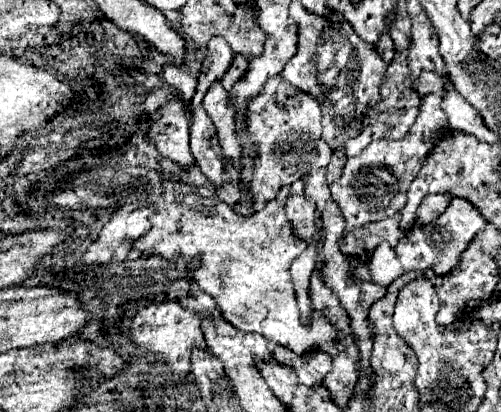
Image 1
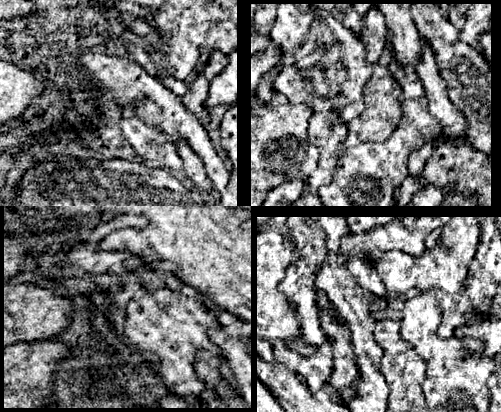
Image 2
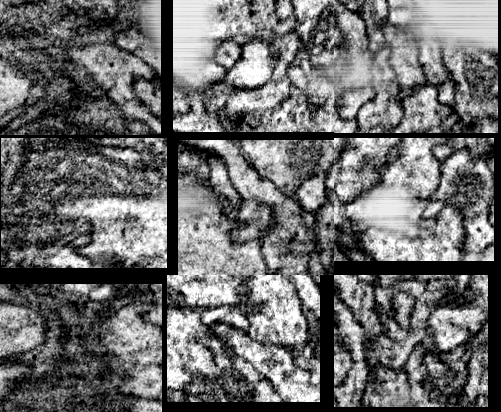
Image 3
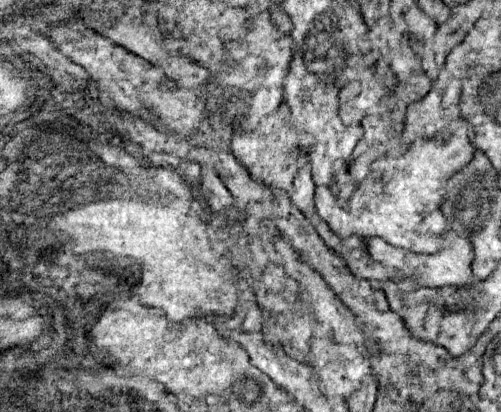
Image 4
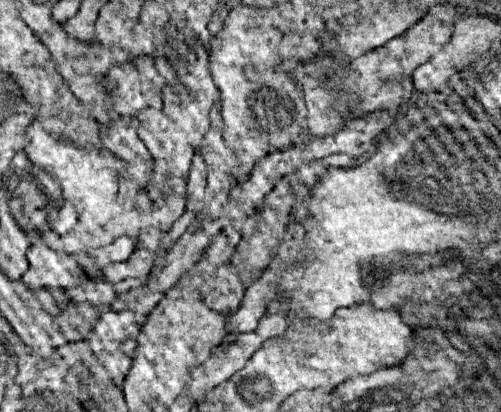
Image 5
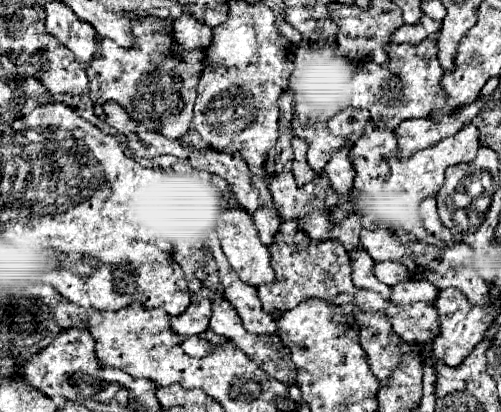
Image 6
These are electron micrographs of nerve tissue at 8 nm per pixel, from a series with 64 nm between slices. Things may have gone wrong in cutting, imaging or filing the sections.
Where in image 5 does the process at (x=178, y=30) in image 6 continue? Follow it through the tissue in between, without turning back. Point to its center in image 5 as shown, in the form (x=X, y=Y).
(x=293, y=46)

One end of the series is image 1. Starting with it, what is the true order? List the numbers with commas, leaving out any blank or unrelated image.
1, 2, 3, 4, 5, 6

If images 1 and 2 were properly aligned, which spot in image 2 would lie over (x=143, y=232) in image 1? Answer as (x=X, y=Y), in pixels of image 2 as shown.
(x=146, y=227)

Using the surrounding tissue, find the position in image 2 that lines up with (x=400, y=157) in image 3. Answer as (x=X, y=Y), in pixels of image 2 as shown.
(x=396, y=175)

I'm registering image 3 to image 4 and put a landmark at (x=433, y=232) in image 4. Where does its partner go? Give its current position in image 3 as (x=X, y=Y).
(x=426, y=218)

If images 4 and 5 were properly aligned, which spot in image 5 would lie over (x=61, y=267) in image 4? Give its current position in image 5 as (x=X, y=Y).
(x=439, y=267)

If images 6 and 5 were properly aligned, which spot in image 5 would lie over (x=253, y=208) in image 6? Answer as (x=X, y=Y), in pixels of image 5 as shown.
(x=247, y=208)

